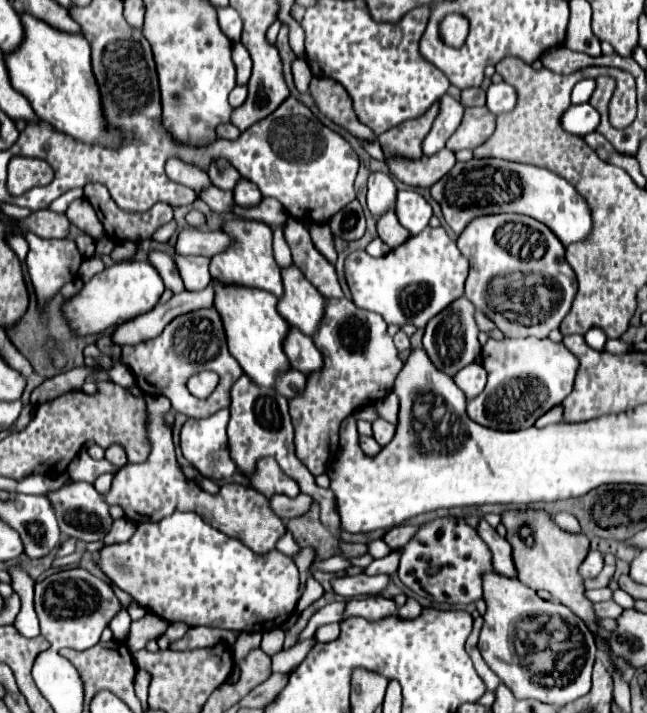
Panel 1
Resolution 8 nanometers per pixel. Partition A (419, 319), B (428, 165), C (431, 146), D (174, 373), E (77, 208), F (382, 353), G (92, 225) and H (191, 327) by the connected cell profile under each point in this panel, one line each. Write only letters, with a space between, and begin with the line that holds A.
A
B
C
D H
E G
F

